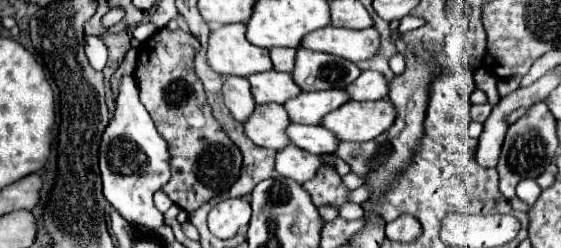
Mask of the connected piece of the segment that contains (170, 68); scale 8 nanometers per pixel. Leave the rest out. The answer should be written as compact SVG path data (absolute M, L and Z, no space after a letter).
M164 27L138 47L138 65L134 71L140 101L170 149L172 177L162 191L188 213L202 207L210 197L228 191L240 177L242 167L238 147L214 121L202 83L194 73L192 63L198 49L200 43L192 33Z

